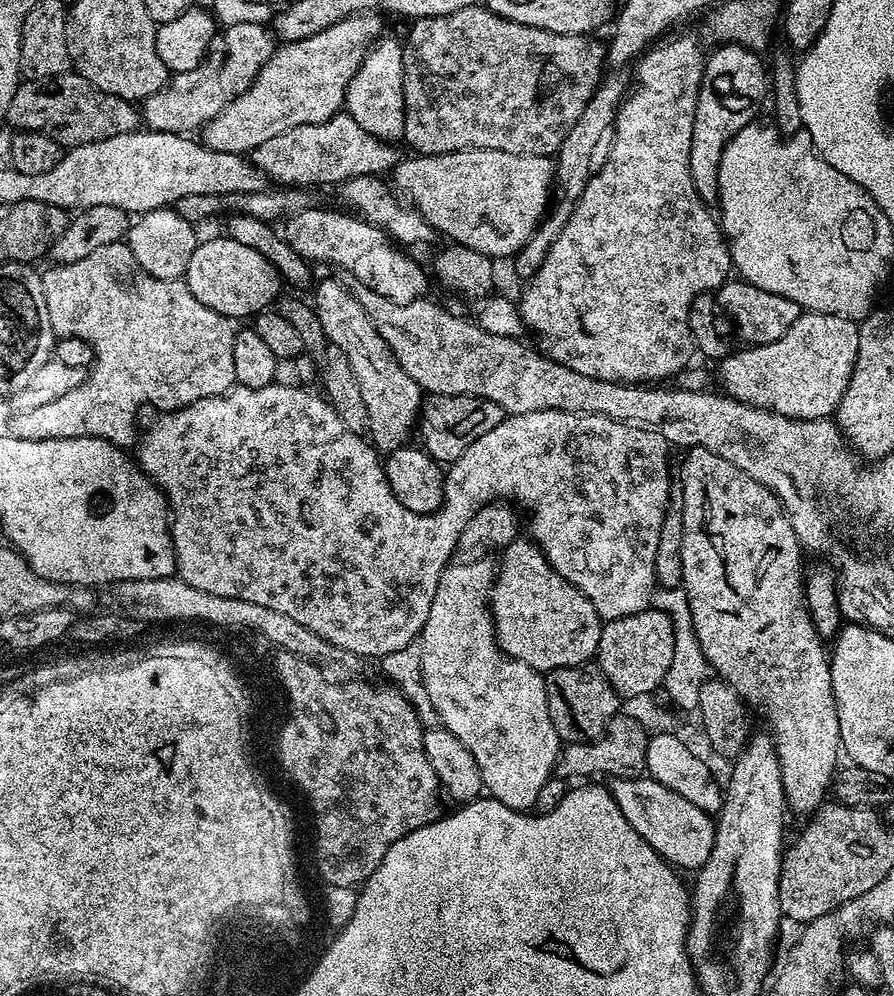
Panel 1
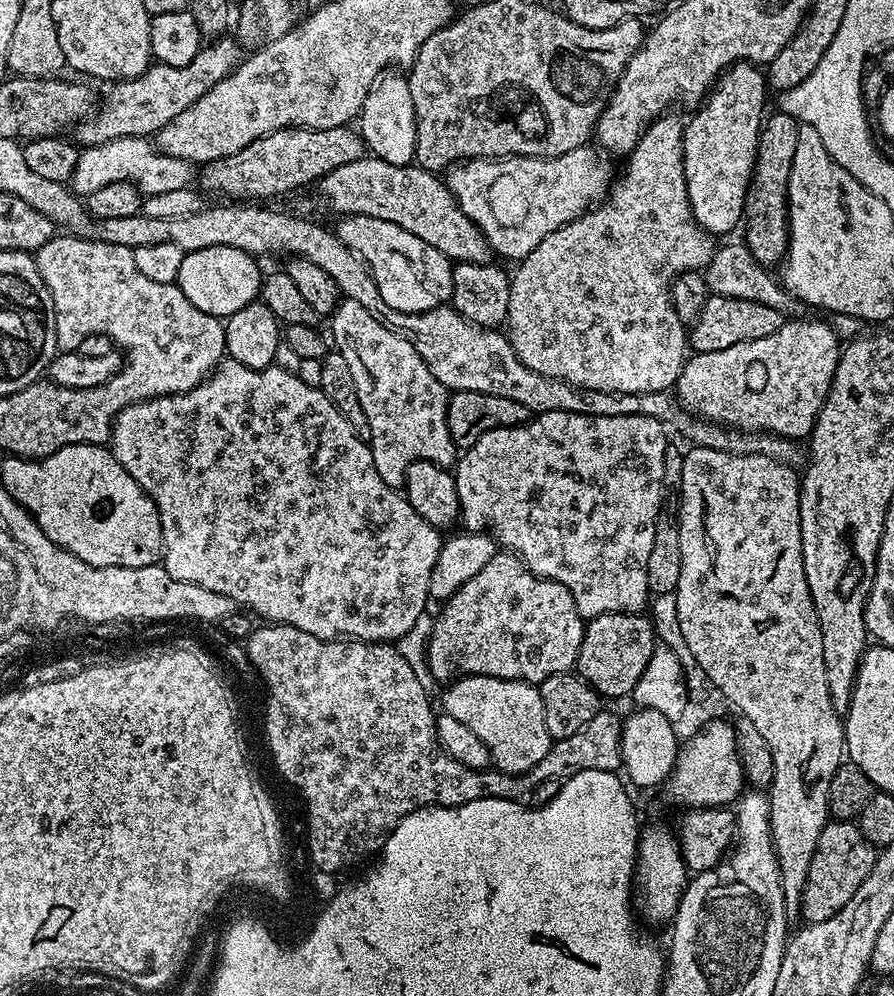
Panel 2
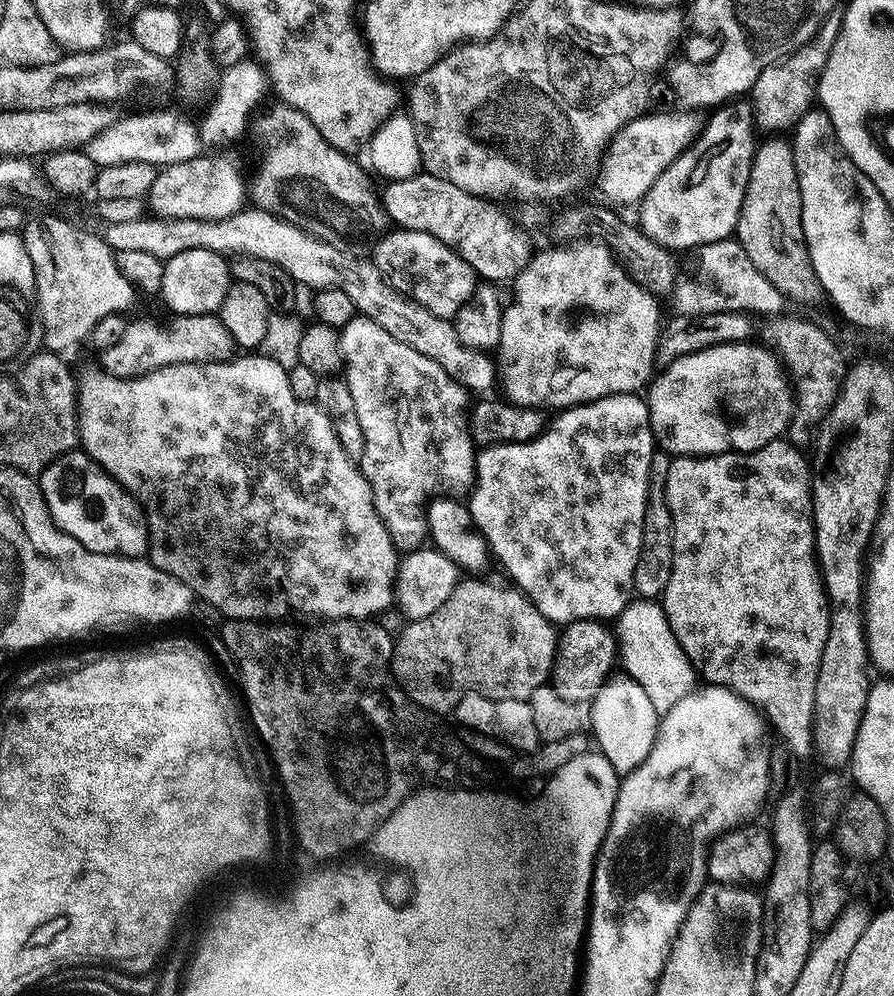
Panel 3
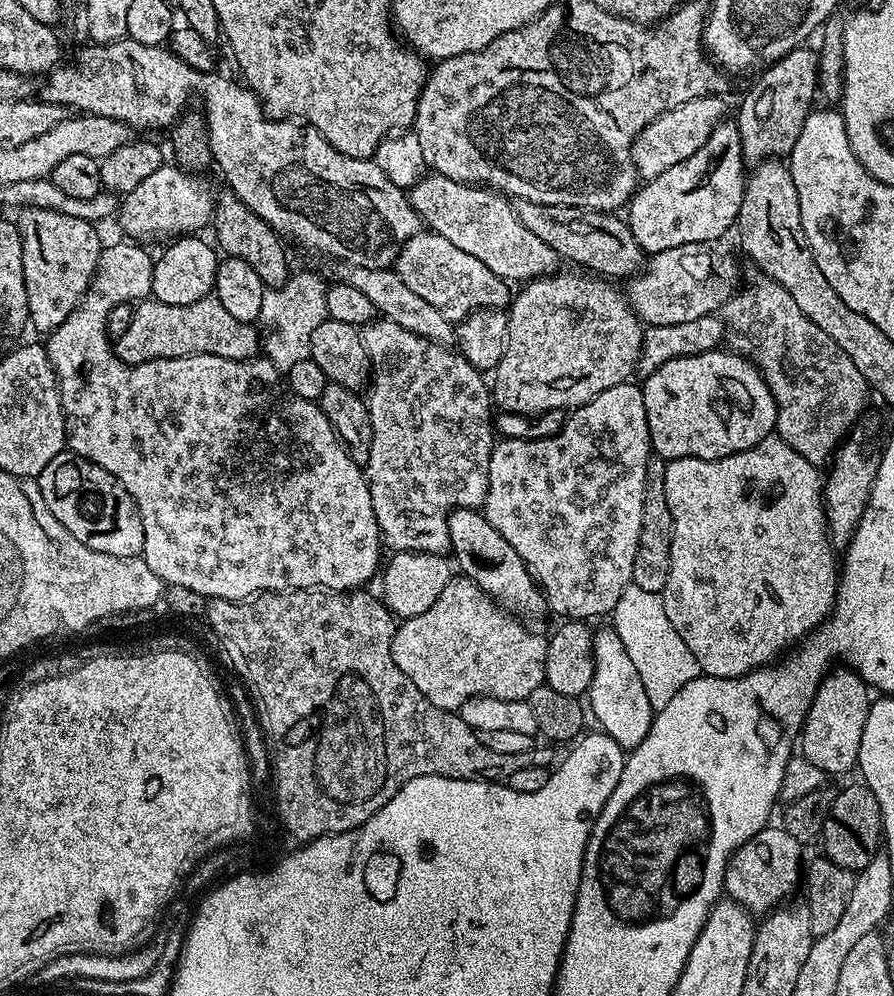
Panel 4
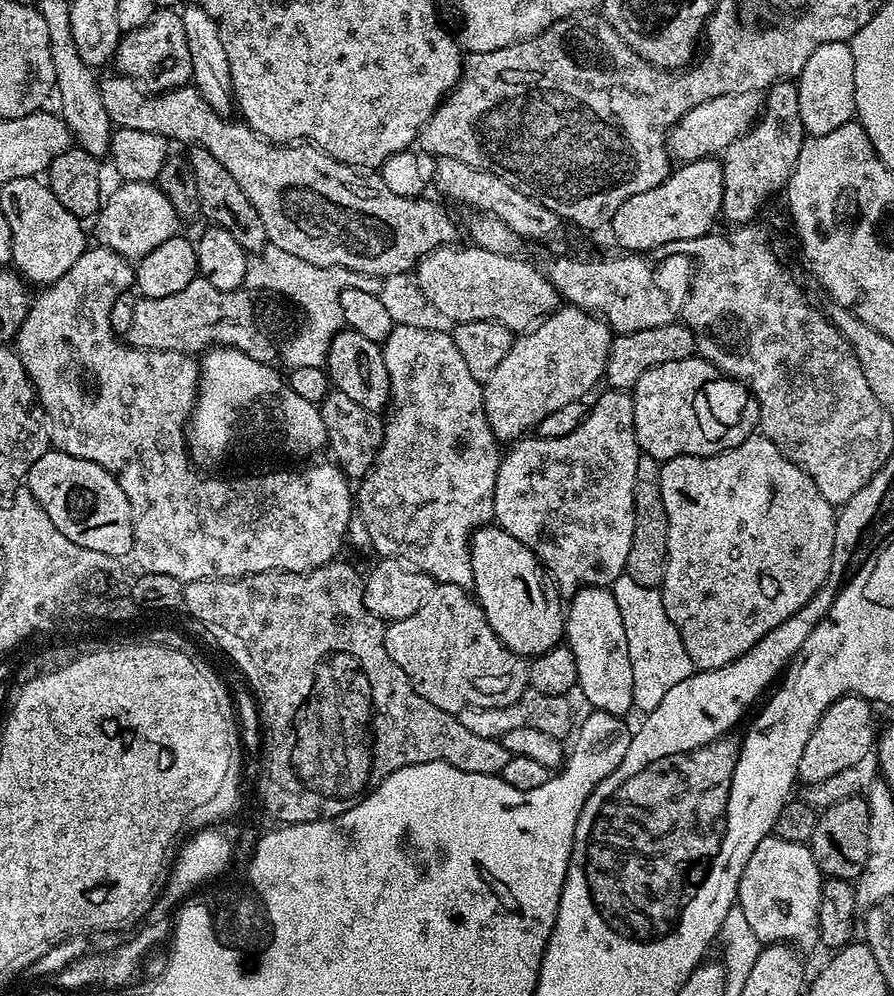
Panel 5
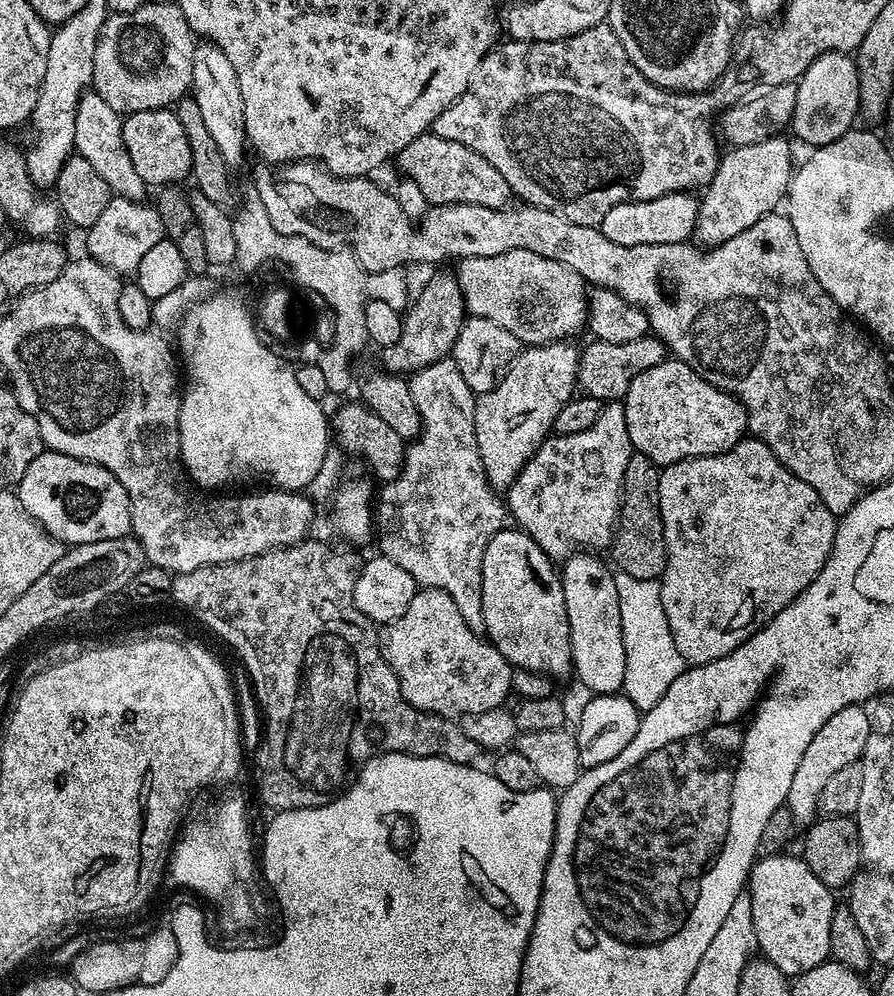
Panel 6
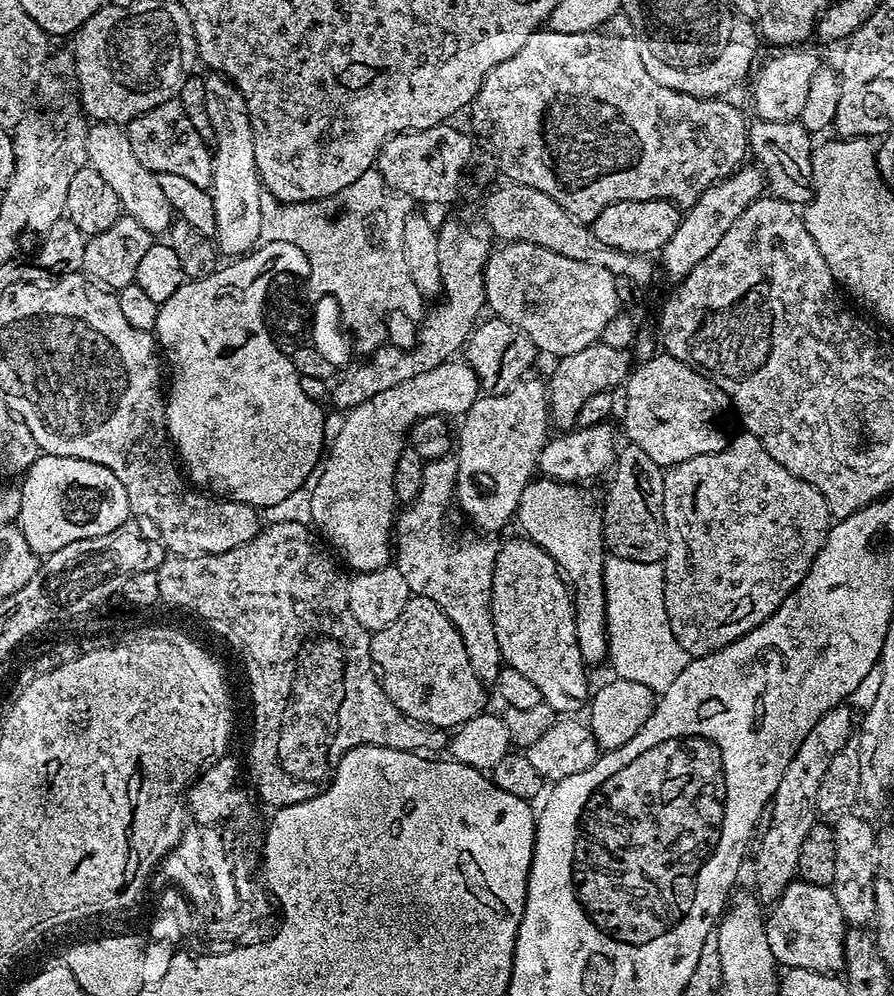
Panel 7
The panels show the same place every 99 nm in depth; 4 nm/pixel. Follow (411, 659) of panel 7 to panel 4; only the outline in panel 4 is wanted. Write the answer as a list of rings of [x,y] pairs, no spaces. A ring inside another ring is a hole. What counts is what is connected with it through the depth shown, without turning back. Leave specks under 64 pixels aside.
[[[456,574],[453,575],[450,582],[446,582],[446,590],[442,590],[442,594],[438,594],[438,602],[434,602],[434,606],[430,606],[430,610],[424,611],[423,614],[414,614],[414,618],[409,620],[401,619],[399,621],[392,639],[394,666],[398,666],[398,670],[402,670],[402,674],[406,674],[406,678],[410,678],[410,682],[414,682],[414,686],[418,686],[418,690],[422,690],[424,697],[439,708],[459,710],[462,702],[475,696],[489,696],[499,700],[527,700],[530,694],[534,694],[534,690],[545,687],[544,675],[546,674],[546,650],[548,649],[548,636],[545,633],[531,632],[527,627],[531,628],[523,619],[513,616],[511,612],[500,607],[469,576]]]

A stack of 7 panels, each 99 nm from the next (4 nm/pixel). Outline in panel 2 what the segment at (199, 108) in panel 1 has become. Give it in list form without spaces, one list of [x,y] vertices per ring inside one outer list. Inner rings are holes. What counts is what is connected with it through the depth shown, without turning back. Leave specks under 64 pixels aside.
[[[236,38],[213,39],[190,62],[190,66],[166,66],[159,62],[153,63],[141,76],[132,80],[121,80],[111,85],[112,93],[108,101],[101,103],[92,115],[80,121],[74,129],[74,140],[84,148],[108,143],[114,139],[130,138],[131,136],[155,137],[182,110],[190,110],[202,94],[206,94],[222,78],[231,74],[242,61],[242,45]]]

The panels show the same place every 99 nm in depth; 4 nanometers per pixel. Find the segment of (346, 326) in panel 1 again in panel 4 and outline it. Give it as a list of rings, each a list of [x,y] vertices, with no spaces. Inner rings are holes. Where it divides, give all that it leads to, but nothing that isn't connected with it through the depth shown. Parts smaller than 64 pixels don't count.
[[[377,318],[363,329],[362,335],[370,365],[370,387],[367,389],[369,392],[366,392],[366,403],[372,423],[372,445],[368,455],[366,475],[370,490],[370,502],[374,506],[374,518],[380,527],[380,539],[387,547],[388,544],[392,547],[393,553],[409,551],[443,556],[452,547],[448,515],[456,508],[479,509],[488,493],[490,458],[494,447],[494,439],[492,440],[492,436],[494,437],[494,401],[490,395],[489,385],[480,369],[470,366],[470,362],[465,356],[460,355],[459,351],[453,350],[451,347],[449,347],[450,349],[443,348],[442,345],[435,344],[437,342],[435,339],[406,330],[392,320]]]

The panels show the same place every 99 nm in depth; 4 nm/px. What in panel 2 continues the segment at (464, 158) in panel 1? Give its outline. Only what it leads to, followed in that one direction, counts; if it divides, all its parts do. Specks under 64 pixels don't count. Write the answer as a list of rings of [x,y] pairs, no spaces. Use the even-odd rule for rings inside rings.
[[[592,146],[575,148],[561,156],[477,158],[454,164],[447,169],[446,183],[466,218],[473,220],[482,235],[487,236],[493,253],[497,257],[505,256],[506,259],[512,260],[511,262],[519,262],[531,254],[534,246],[542,242],[542,238],[574,222],[574,218],[578,218],[607,197],[608,190],[614,183],[612,164],[607,159],[611,160]]]

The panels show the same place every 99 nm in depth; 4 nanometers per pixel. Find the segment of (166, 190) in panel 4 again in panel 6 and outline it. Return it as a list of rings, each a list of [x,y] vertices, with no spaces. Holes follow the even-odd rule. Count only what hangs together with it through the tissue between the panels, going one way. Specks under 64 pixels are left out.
[[[112,196],[106,210],[86,229],[84,244],[88,247],[87,255],[97,260],[102,266],[117,274],[135,273],[138,262],[153,246],[165,239],[162,218],[151,203],[138,200],[127,200],[121,196]]]

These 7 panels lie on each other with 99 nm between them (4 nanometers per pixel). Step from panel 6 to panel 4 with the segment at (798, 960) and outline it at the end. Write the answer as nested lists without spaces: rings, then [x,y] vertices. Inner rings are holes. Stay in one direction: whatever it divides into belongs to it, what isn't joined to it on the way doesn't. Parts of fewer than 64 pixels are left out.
[[[769,826],[763,828],[758,834],[754,834],[746,841],[736,853],[728,859],[728,865],[724,871],[724,892],[731,899],[740,904],[749,914],[768,914],[777,907],[779,900],[784,900],[796,888],[796,883],[802,880],[802,860],[800,864],[800,852],[802,845],[782,826]]]

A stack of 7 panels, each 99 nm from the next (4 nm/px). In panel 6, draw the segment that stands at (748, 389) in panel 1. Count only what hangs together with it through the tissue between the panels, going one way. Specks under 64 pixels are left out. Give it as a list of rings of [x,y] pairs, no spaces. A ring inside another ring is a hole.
[[[666,358],[650,370],[642,370],[622,401],[626,410],[626,430],[630,434],[633,449],[639,455],[650,458],[653,464],[663,466],[679,460],[689,460],[695,456],[713,456],[733,448],[739,440],[745,439],[748,432],[748,411],[740,401],[728,392],[716,388],[701,378],[688,364],[675,358]]]

